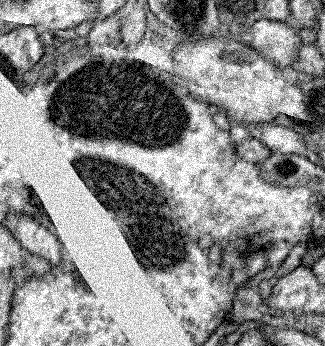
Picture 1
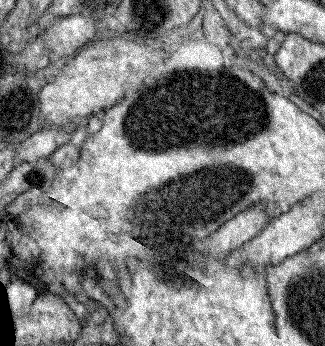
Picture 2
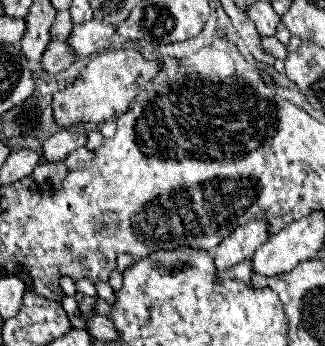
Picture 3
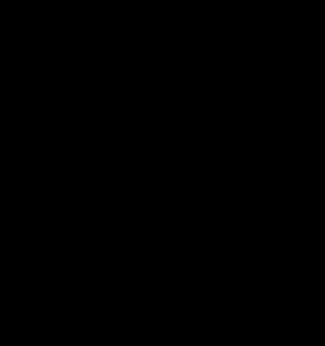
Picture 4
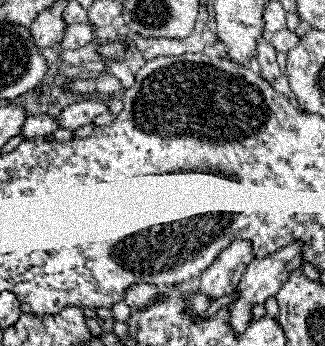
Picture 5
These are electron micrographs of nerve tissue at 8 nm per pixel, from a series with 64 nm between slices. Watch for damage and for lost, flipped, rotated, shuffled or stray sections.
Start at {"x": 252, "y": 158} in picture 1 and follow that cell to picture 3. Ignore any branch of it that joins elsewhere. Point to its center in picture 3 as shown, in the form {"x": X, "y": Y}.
{"x": 81, "y": 159}

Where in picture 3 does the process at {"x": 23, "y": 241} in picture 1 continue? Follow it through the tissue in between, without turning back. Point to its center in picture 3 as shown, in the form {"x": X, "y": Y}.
{"x": 240, "y": 245}

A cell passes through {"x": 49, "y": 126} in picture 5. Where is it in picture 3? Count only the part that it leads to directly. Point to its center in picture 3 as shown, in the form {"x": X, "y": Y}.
{"x": 20, "y": 165}

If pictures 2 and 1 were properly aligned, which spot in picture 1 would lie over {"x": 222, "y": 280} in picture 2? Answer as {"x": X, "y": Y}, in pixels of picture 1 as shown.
{"x": 57, "y": 294}

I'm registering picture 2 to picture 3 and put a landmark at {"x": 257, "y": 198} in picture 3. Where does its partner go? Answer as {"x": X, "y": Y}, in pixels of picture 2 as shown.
{"x": 245, "y": 191}

